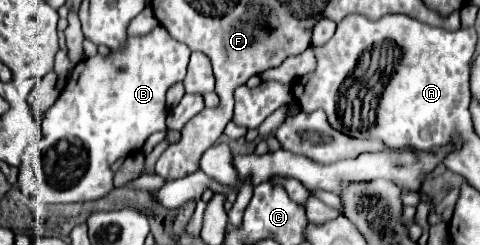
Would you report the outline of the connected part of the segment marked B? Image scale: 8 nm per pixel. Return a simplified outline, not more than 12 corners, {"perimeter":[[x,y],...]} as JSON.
{"perimeter":[[164,26],[82,60],[24,150],[44,204],[114,188],[166,130],[188,46]]}

